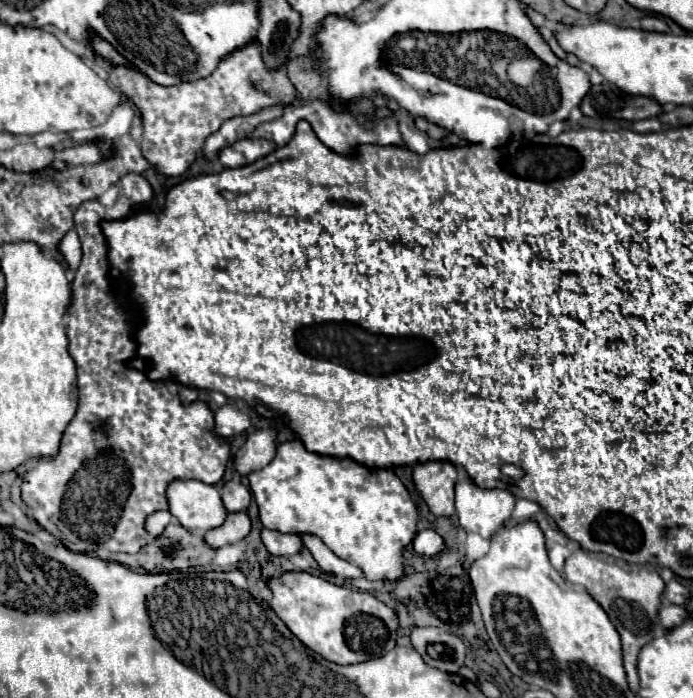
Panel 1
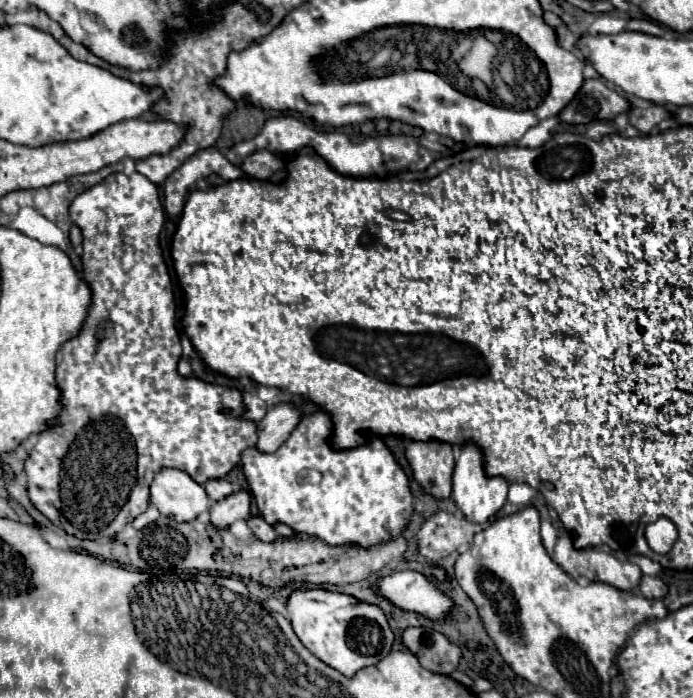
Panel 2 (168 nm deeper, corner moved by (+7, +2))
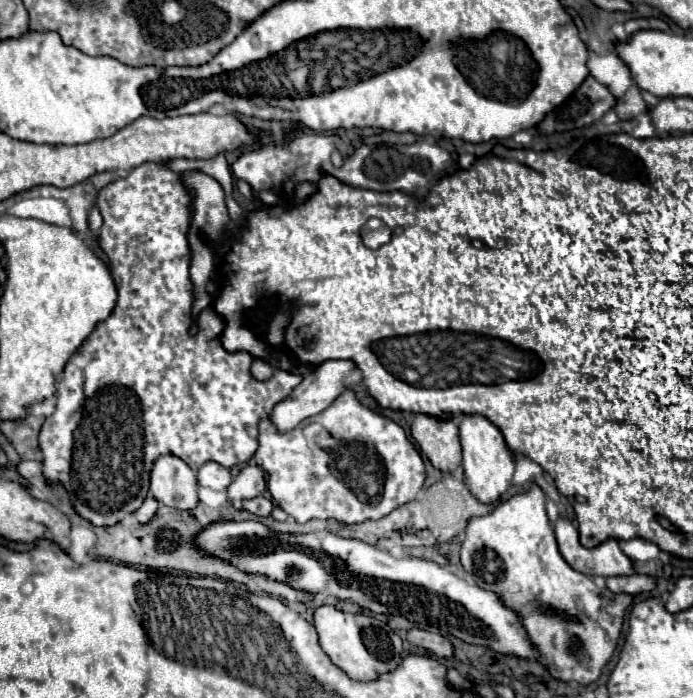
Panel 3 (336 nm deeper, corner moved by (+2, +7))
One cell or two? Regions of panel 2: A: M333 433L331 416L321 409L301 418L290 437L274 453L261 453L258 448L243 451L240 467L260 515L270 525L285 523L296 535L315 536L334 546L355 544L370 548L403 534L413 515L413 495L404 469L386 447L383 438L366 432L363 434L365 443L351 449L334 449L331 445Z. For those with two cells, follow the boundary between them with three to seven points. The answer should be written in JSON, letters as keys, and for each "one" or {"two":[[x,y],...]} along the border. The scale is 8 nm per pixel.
{"A":"one"}

